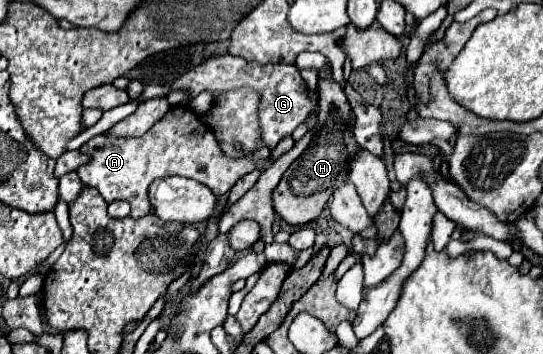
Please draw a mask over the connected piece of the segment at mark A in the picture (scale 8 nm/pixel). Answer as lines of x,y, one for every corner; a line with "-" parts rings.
173,106
143,138
113,138
113,136
95,136
79,148
83,154
89,154
89,162
77,168
77,174
85,186
97,188
105,202
127,200
131,204
131,218
141,218
153,214
149,200
149,186
157,178
165,176
187,176
197,182
207,184
217,196
229,192
233,184
249,174
255,168
251,158
229,158
219,148
211,128
191,112
187,106

